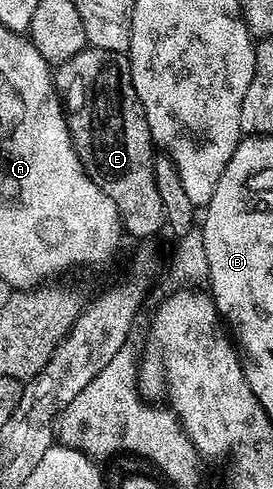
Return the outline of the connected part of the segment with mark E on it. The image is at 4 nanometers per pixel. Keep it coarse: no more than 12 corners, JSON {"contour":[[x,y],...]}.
{"contour":[[84,48],[53,77],[81,164],[124,231],[167,218],[130,57]]}

